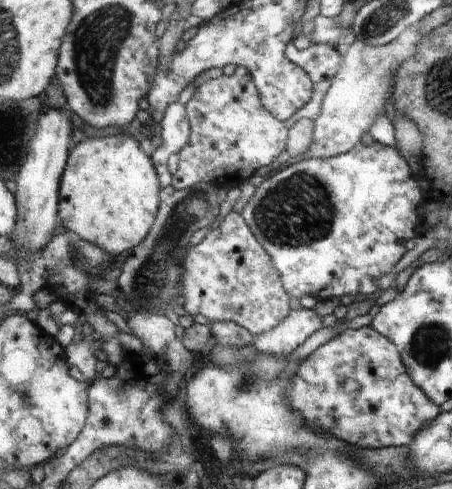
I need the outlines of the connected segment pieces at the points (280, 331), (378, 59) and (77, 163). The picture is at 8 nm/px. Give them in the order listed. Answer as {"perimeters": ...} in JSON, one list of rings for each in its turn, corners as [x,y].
{"perimeters":[[[[314,309],[291,310],[286,320],[282,320],[274,330],[254,335],[253,347],[256,351],[280,354],[287,358],[300,344],[314,332],[322,328],[322,317]]],[[[422,23],[410,24],[398,38],[384,46],[372,46],[370,42],[366,44],[356,40],[343,48],[340,70],[326,91],[321,115],[315,120],[312,144],[308,148],[310,156],[328,158],[348,152],[364,134],[370,132],[378,116],[386,112],[385,104],[390,99],[390,89],[395,86],[396,70],[416,54],[418,44],[422,44],[422,38],[430,31]]],[[[120,132],[114,136],[104,138],[90,138],[75,144],[69,151],[68,162],[60,184],[60,223],[64,230],[74,232],[86,242],[100,246],[106,254],[114,259],[123,252],[133,250],[148,235],[148,228],[157,219],[158,210],[158,177],[150,158],[140,148],[138,140],[134,140],[128,133]]]]}

